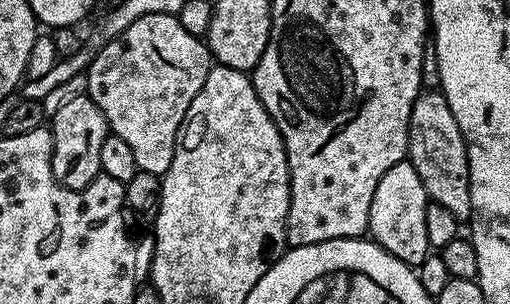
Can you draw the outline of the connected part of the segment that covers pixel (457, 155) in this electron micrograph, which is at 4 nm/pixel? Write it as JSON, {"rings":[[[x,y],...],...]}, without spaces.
{"rings":[[[420,91],[411,111],[407,135],[409,163],[413,166],[413,170],[417,170],[430,203],[445,206],[445,210],[450,210],[459,221],[467,222],[473,216],[467,144],[457,126],[457,118],[453,118],[453,110],[449,110],[442,91],[427,91]]]}

